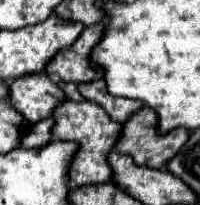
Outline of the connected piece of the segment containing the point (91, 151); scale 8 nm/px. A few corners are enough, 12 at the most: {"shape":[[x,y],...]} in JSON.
{"shape":[[62,101],[54,139],[78,143],[74,185],[110,181],[106,155],[122,125],[98,103]]}

